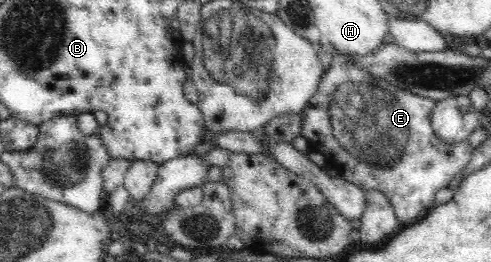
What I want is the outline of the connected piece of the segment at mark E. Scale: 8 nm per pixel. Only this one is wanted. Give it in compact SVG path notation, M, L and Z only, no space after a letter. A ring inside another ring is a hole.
M335 52L331 65L324 70L321 81L308 106L303 109L300 135L309 142L309 151L317 151L331 157L338 175L355 184L363 191L381 190L395 210L399 225L412 224L423 217L434 205L435 193L448 187L450 181L469 163L473 150L468 141L447 144L435 136L431 125L431 114L436 101L415 95L384 79L374 78L366 69L358 67L350 56Z

